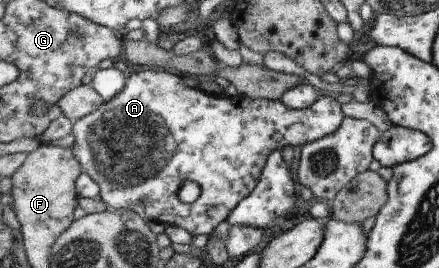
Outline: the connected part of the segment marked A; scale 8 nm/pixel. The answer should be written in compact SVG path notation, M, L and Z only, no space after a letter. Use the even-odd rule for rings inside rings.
M153 68L129 76L125 88L115 98L73 124L71 135L76 139L73 150L77 158L85 172L100 184L100 196L109 208L136 210L148 222L181 227L191 236L208 236L258 186L273 154L285 146L302 147L333 134L345 118L339 102L330 96L320 96L306 109L292 109L281 99L249 99L233 92L212 95L189 86L182 75ZM189 179L199 184L201 193L197 200L186 204L179 200L177 192ZM143 198L150 200L149 206L141 204Z

